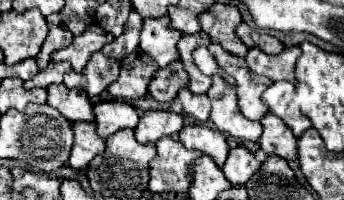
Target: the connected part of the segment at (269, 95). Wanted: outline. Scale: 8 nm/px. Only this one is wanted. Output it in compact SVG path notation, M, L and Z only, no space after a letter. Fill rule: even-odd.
M275 82L263 92L263 102L295 132L295 136L299 136L301 132L311 128L311 122L293 104L293 94L295 94L295 86L291 82Z

